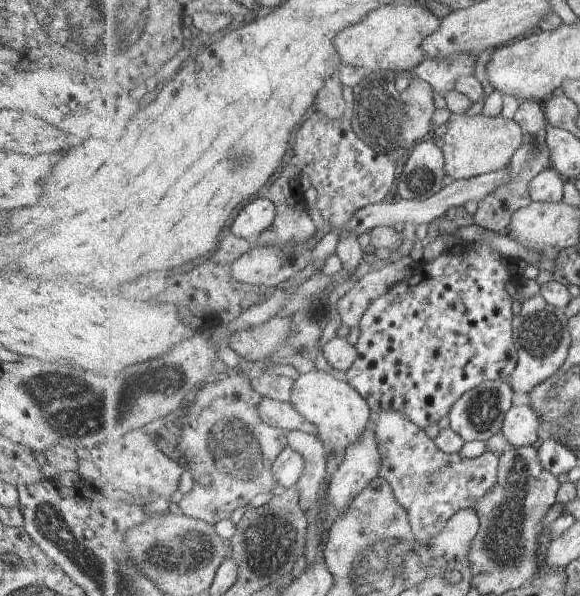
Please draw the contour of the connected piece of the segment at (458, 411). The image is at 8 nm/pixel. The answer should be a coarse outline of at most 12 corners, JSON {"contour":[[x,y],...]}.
{"contour":[[509,380],[461,396],[450,427],[467,441],[502,432],[518,399]]}

